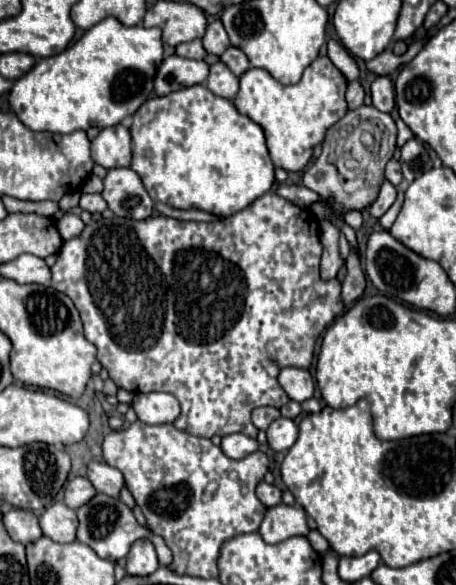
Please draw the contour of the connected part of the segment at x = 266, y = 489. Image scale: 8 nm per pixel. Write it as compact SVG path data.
M260 482L260 484L256 486L256 496L258 496L260 502L262 502L264 506L268 506L268 508L282 502L282 492L280 492L274 484L266 484L266 482Z

